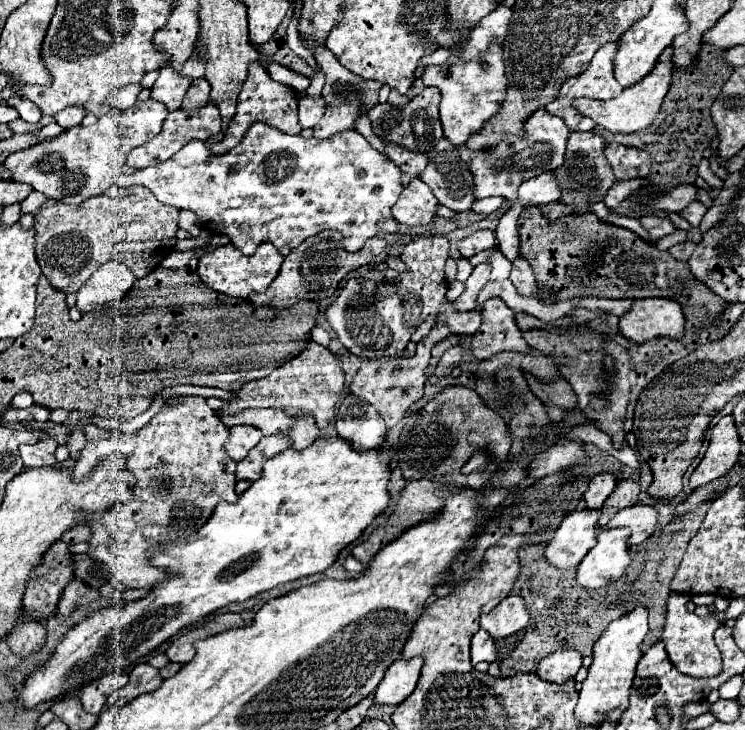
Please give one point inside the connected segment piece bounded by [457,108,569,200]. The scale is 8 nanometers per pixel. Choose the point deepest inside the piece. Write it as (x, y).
(499, 172)

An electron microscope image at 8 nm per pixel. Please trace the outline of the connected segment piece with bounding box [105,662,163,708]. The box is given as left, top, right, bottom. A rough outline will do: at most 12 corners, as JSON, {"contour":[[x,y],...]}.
{"contour":[[137,664],[129,684],[107,698],[107,708],[125,706],[163,682],[157,668]]}

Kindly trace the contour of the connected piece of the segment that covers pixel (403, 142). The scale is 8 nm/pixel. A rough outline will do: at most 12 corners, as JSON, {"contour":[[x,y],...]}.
{"contour":[[439,90],[367,116],[387,144],[429,152],[443,138]]}

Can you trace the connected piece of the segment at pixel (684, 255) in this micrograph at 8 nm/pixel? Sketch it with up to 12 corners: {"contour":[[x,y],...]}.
{"contour":[[693,242],[673,246],[669,252],[673,258],[685,260],[691,256]]}

